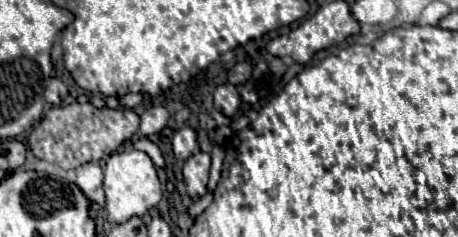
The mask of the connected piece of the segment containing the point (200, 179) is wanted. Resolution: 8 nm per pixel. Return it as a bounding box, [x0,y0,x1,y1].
[184,152,210,200]

